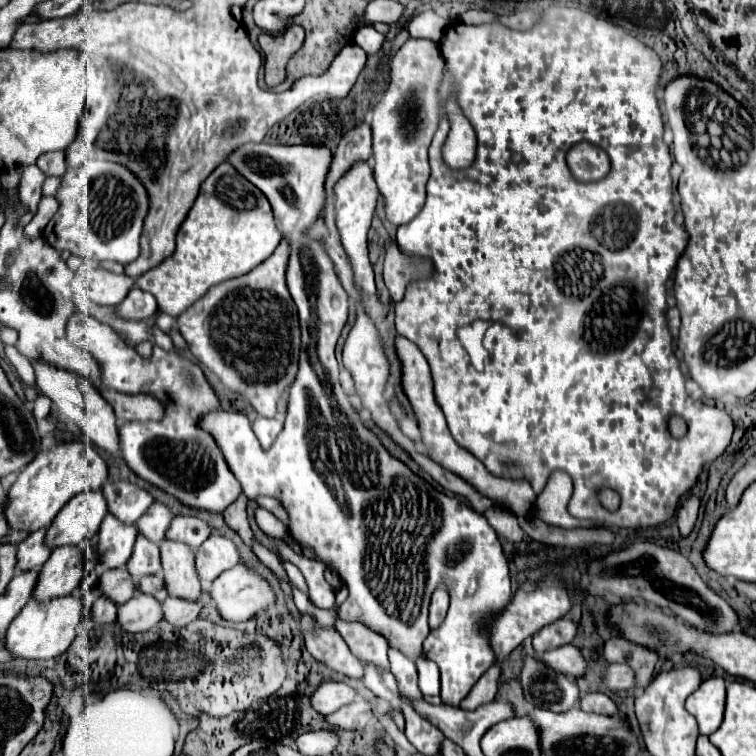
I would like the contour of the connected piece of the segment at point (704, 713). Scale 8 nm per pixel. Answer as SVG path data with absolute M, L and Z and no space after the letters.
M710 677L702 681L702 685L686 699L686 709L690 715L696 717L702 735L712 735L720 727L724 715L724 701L726 687L722 677Z

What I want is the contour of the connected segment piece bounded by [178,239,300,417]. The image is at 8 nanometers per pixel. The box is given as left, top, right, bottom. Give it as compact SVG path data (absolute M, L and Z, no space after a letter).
M282 239L276 251L250 273L214 285L200 301L178 317L178 331L186 339L196 361L212 371L230 391L238 393L262 417L276 417L278 401L288 391L298 373L300 363L300 323L298 311L286 287L286 267L290 257L290 241Z

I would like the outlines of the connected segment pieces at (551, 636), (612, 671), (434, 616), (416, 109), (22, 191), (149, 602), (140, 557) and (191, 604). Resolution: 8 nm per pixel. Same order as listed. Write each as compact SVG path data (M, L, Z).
M562 617L550 625L546 625L544 629L540 629L534 637L532 637L532 645L536 653L544 653L548 649L556 649L562 645L568 645L576 635L576 625L568 619Z
M608 665L606 673L602 675L602 683L610 691L620 691L620 689L632 689L634 687L634 673L628 665Z
M440 583L438 589L434 591L432 603L430 603L430 627L432 627L432 629L438 627L438 625L444 621L446 611L448 611L448 601L450 601L450 597L448 597L446 585Z
M408 39L392 61L392 81L384 97L378 101L378 105L372 109L372 173L374 181L378 185L378 191L384 199L384 213L386 219L392 225L404 225L410 219L418 215L418 211L424 207L426 201L426 183L430 177L430 165L428 165L428 147L432 141L432 135L438 127L438 95L436 85L440 81L440 55L438 47L430 39Z
M28 165L22 167L22 181L18 185L18 201L22 205L26 205L32 213L36 213L36 205L42 197L42 183L46 179L44 173L40 173L40 169L36 165Z
M140 591L118 609L118 623L130 633L142 633L160 621L162 621L160 601Z
M140 535L136 539L134 551L130 561L126 563L130 575L134 579L146 577L146 575L158 575L160 573L160 551L154 541L148 541L148 537Z
M168 597L164 603L162 603L162 609L164 609L164 619L176 627L184 627L188 625L190 621L194 621L198 615L200 615L200 609L202 609L202 599L196 599L196 601L180 601L176 597Z

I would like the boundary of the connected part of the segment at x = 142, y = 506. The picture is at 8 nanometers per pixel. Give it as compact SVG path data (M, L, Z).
M130 481L108 483L104 487L104 495L108 499L108 511L124 523L138 521L154 503L154 497L146 489Z

